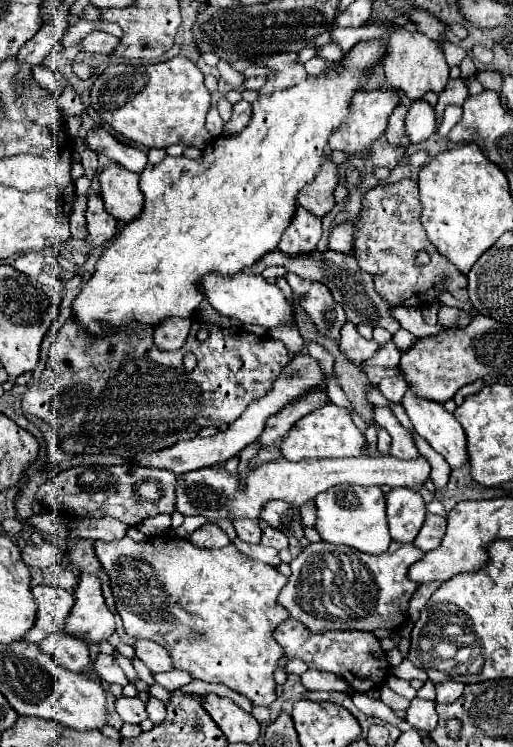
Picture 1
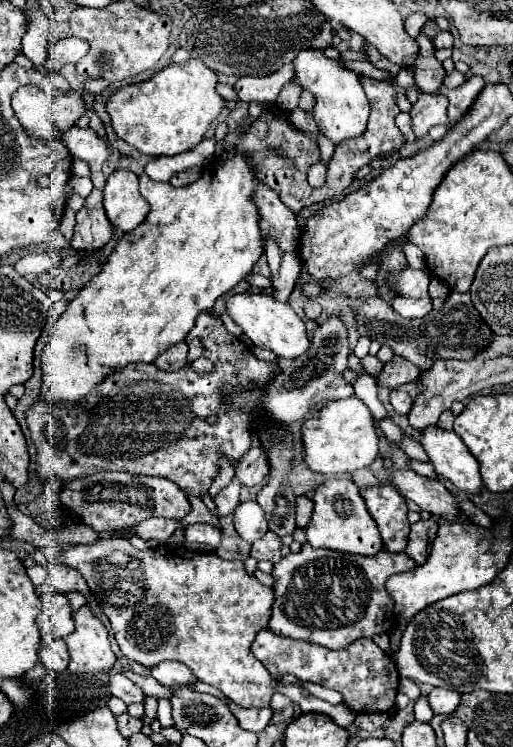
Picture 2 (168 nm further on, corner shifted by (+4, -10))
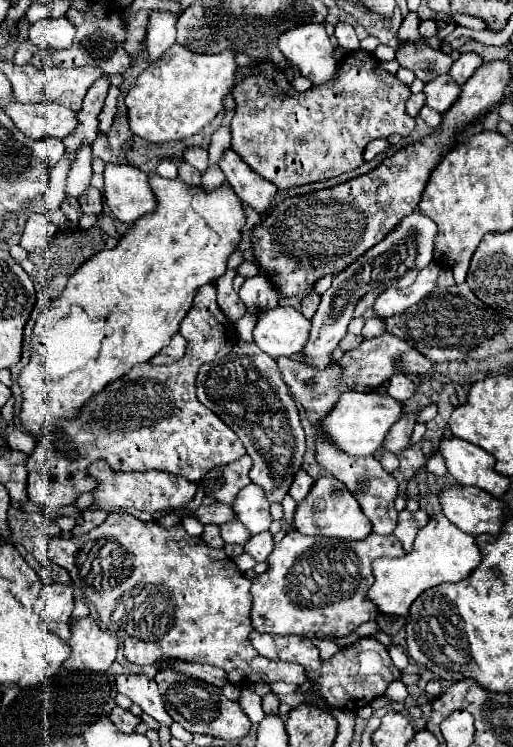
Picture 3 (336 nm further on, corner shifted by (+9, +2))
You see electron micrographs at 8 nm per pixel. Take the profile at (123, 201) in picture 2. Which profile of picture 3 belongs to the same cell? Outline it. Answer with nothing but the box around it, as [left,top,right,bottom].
[105,164,157,224]

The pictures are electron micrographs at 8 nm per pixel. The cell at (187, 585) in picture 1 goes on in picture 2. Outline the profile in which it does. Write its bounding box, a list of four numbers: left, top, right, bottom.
[56,538,356,728]

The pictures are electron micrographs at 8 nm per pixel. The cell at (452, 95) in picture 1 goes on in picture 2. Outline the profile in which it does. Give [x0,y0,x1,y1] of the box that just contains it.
[414,34,446,94]

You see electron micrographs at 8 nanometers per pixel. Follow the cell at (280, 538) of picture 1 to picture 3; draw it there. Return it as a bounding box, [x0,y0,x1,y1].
[245,532,273,562]

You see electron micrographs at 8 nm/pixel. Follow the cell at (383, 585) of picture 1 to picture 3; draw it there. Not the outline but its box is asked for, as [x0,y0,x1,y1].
[251,530,405,638]

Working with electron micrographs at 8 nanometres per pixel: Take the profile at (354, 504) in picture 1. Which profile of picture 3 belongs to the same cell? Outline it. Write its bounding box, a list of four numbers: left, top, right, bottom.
[295,476,371,540]

